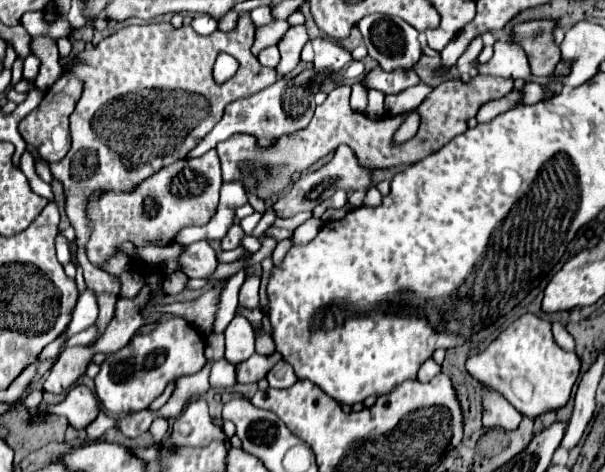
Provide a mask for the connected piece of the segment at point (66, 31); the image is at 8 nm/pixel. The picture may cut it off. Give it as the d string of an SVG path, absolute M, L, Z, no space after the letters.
M64 17L64 19L58 19L52 27L50 27L50 35L52 37L70 37L70 31L72 31L72 25L70 21Z

